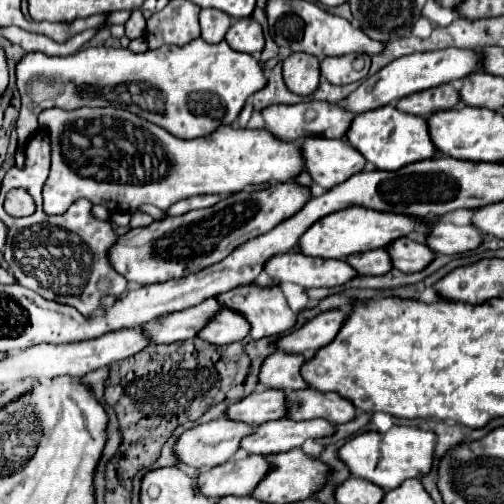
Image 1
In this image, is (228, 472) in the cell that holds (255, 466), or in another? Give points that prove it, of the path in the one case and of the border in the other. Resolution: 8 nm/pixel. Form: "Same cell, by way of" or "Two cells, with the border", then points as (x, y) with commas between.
Same cell, by way of (242, 482)

